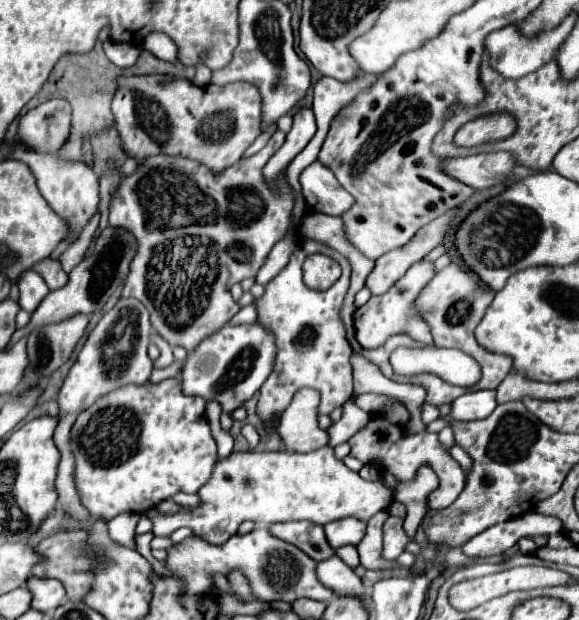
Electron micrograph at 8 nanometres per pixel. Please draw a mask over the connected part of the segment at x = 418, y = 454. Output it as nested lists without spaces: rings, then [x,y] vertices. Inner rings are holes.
[[[370,419],[370,423],[360,433],[356,433],[350,439],[350,445],[352,445],[352,451],[350,451],[352,457],[360,459],[362,463],[370,463],[372,459],[382,459],[382,467],[386,471],[394,473],[398,477],[398,481],[414,479],[418,467],[424,465],[424,463],[432,465],[432,469],[440,477],[440,487],[428,497],[430,509],[444,509],[444,507],[448,507],[450,503],[456,501],[458,493],[464,489],[466,475],[460,469],[460,465],[444,451],[442,443],[438,441],[438,433],[420,433],[420,435],[414,435],[414,437],[406,437],[402,427],[386,423],[384,419]],[[380,429],[388,429],[388,435],[380,433]]]

